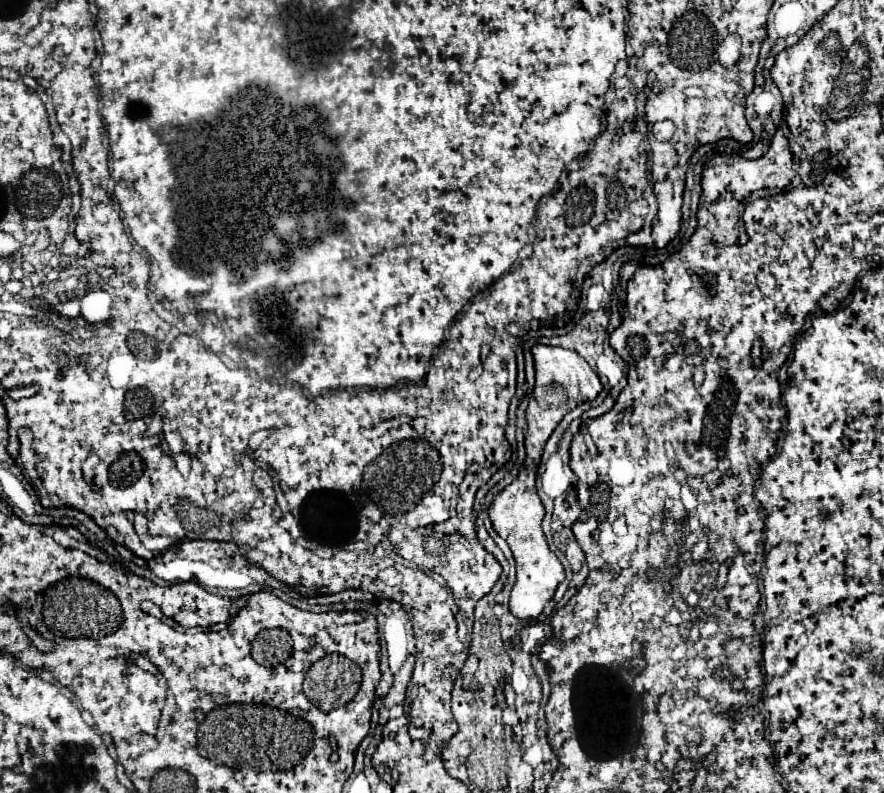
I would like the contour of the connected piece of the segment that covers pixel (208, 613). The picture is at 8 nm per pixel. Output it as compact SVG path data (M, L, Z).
M195 582L173 584L171 594L169 588L159 586L159 606L167 618L179 622L183 628L209 628L213 624L226 622L231 617L229 598L209 594Z

